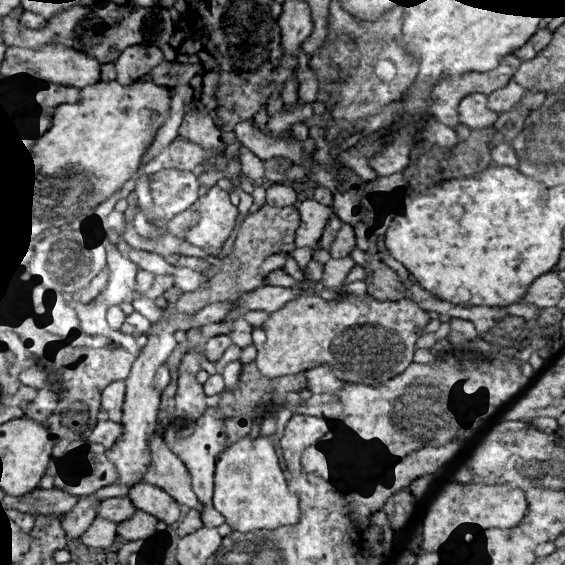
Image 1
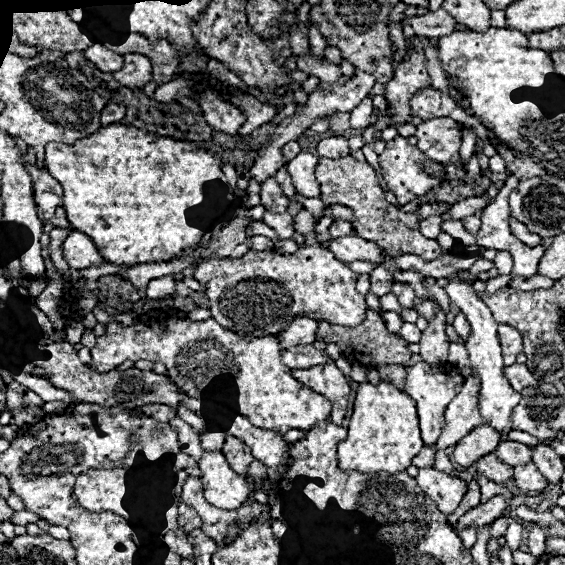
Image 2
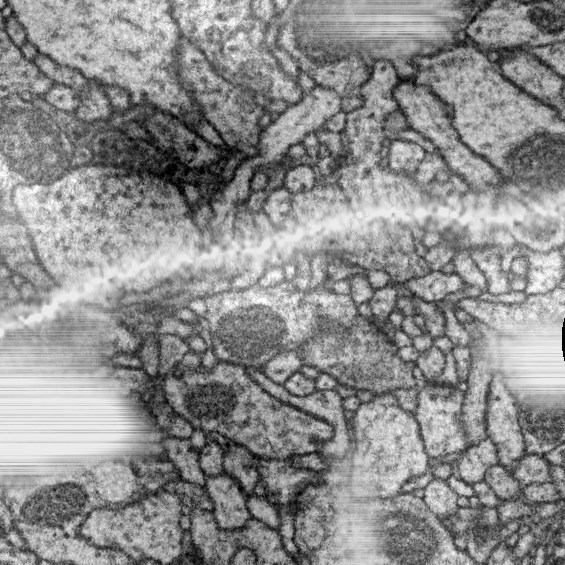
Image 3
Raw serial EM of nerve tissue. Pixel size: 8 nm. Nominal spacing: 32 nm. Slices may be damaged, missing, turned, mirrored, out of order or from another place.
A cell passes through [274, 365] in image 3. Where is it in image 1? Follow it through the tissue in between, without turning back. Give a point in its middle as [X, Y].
[318, 381]

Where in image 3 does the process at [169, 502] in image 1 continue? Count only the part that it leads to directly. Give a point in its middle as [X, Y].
[477, 461]

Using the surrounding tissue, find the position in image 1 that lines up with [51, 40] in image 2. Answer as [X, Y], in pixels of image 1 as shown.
[558, 77]

